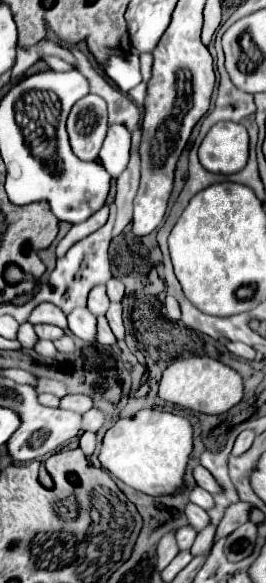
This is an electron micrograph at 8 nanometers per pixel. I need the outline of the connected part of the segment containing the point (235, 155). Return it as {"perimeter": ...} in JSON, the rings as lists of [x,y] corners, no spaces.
{"perimeter":[[[218,122],[204,136],[200,150],[200,164],[214,174],[236,174],[248,160],[248,132],[236,122]]]}

